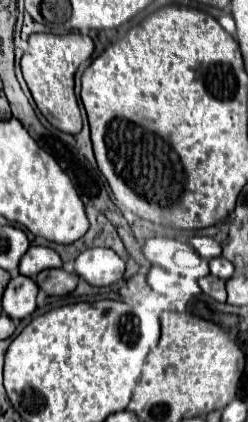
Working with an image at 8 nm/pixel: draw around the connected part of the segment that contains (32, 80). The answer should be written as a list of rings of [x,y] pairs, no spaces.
[[[79,32],[69,34],[31,34],[29,48],[21,58],[23,78],[41,114],[61,132],[81,132],[81,112],[73,92],[75,70],[93,54],[93,40]]]

